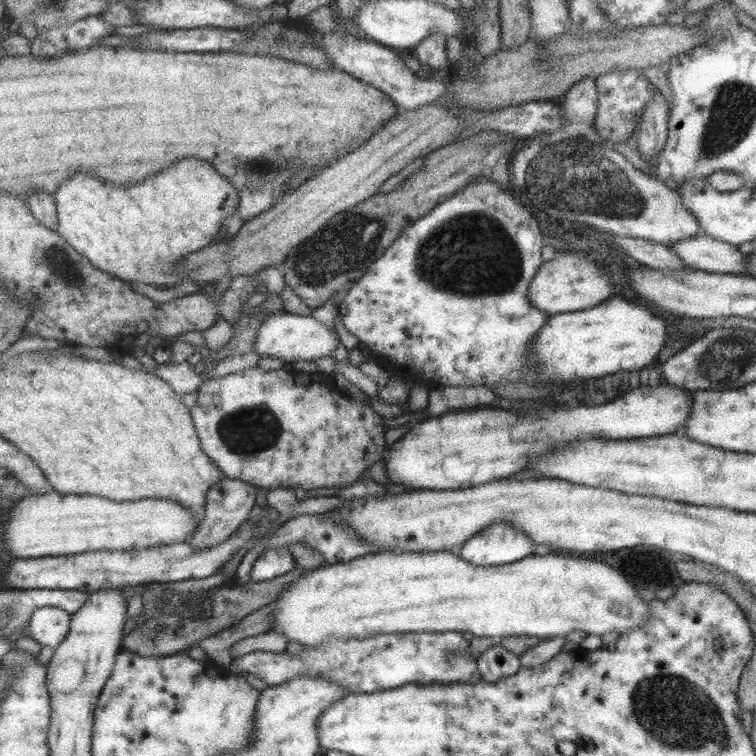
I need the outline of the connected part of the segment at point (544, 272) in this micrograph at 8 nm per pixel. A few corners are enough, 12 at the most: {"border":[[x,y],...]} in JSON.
{"border":[[566,248],[542,262],[529,303],[585,310],[620,289],[603,266]]}

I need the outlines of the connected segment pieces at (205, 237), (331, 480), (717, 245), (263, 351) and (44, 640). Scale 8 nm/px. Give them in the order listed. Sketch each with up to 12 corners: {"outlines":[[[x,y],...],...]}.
{"outlines":[[[183,158],[129,188],[73,174],[55,232],[112,277],[164,289],[237,215]],[[245,368],[189,408],[227,478],[348,487],[386,447],[331,375]],[[702,230],[669,247],[690,270],[739,275],[745,257]],[[275,312],[251,351],[284,363],[331,356],[335,329]],[[36,608],[30,638],[54,650],[69,630],[70,615]]]}

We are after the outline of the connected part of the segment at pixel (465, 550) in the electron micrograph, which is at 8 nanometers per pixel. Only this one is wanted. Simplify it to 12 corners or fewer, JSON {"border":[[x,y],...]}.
{"border":[[491,523],[457,550],[475,566],[531,554],[533,541],[511,523]]}

